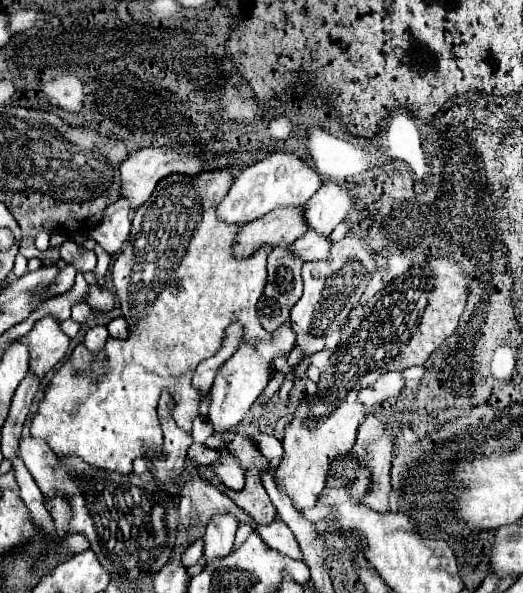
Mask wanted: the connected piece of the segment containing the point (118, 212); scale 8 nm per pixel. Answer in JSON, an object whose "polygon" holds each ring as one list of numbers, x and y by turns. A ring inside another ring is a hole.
{"polygon":[[120,196,118,202,104,212,104,220,90,232,90,238,94,238,108,254,118,254,130,236,130,224,130,202]]}

